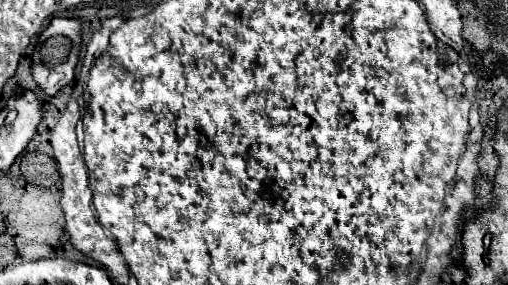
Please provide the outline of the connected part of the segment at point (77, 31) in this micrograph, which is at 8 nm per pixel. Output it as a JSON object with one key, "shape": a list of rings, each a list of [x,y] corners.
{"shape":[[[53,19],[49,27],[37,37],[37,45],[31,55],[31,75],[45,97],[53,97],[61,87],[73,81],[73,71],[79,61],[81,49],[81,23],[77,19]]]}

